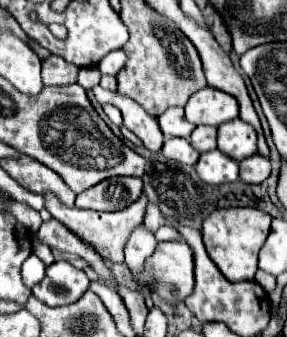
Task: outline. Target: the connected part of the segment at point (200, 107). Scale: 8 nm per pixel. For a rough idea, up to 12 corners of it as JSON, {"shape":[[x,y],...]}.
{"shape":[[205,86],[185,106],[195,126],[219,126],[239,116],[231,94]]}

